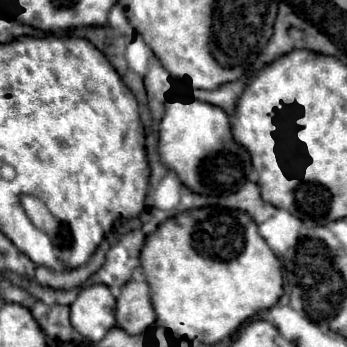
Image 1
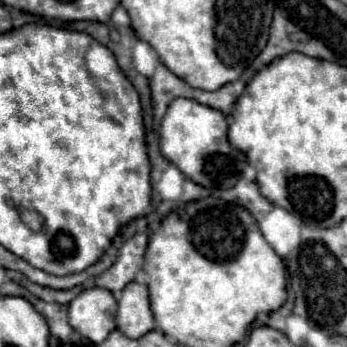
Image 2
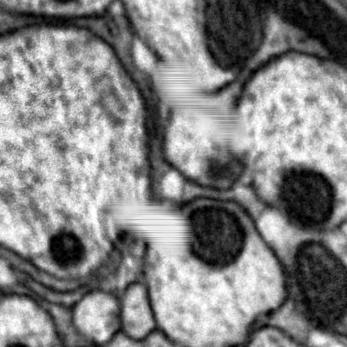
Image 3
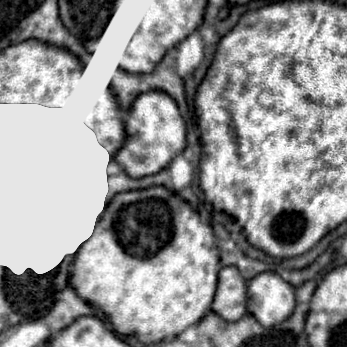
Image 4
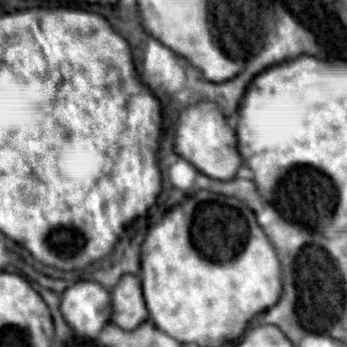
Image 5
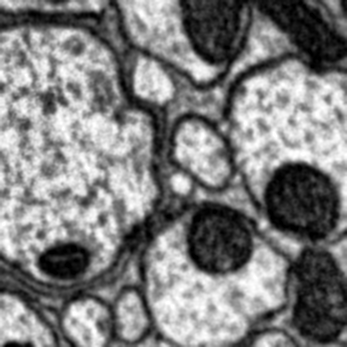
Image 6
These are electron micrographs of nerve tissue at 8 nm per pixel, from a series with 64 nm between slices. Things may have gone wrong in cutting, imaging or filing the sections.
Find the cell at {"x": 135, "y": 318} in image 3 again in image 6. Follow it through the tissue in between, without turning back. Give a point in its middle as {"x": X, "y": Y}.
{"x": 132, "y": 322}

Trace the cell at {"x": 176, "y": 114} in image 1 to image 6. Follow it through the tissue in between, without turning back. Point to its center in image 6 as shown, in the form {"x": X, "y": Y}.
{"x": 195, "y": 147}

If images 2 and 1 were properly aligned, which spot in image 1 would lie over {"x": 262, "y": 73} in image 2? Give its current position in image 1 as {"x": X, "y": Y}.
{"x": 261, "y": 74}

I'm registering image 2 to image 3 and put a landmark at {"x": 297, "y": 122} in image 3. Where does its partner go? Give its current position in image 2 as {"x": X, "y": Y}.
{"x": 299, "y": 124}

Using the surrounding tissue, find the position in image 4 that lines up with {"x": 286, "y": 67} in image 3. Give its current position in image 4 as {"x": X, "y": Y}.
{"x": 36, "y": 53}

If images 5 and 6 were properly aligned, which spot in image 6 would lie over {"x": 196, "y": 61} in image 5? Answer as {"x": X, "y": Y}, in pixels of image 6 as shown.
{"x": 183, "y": 69}

